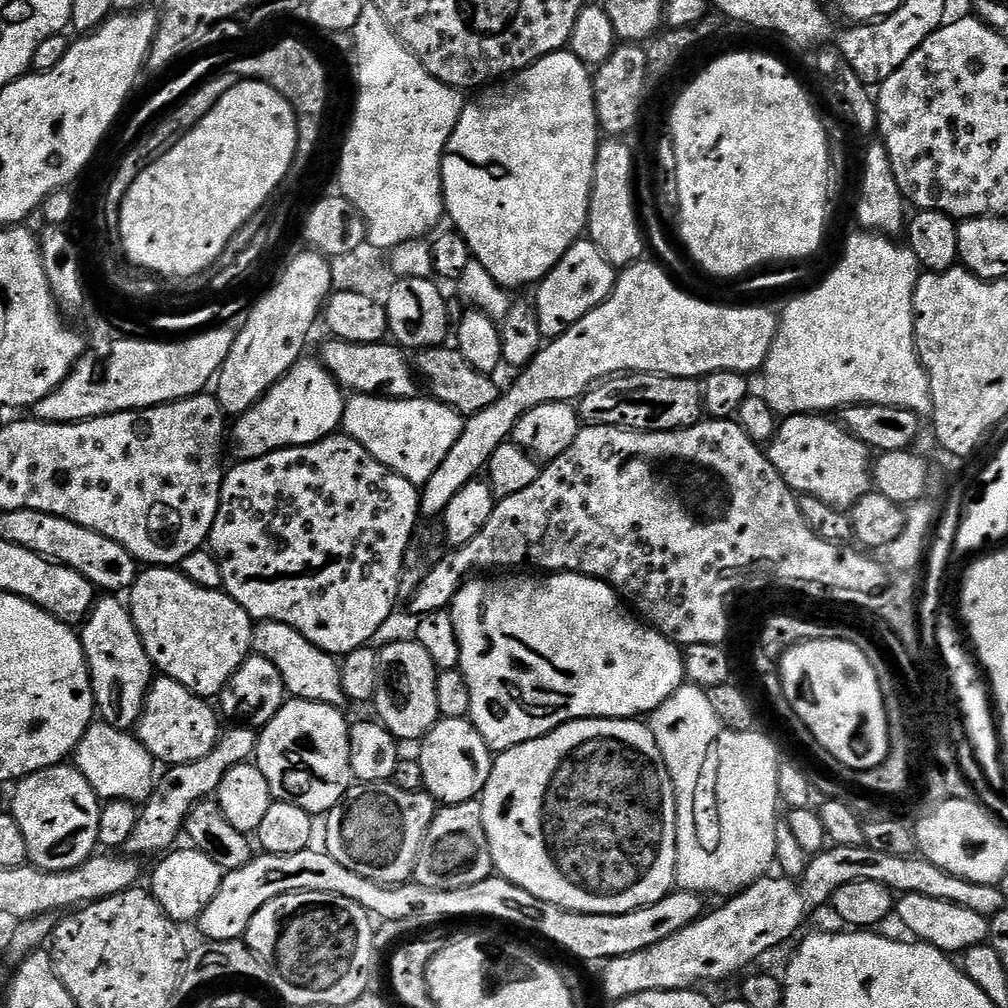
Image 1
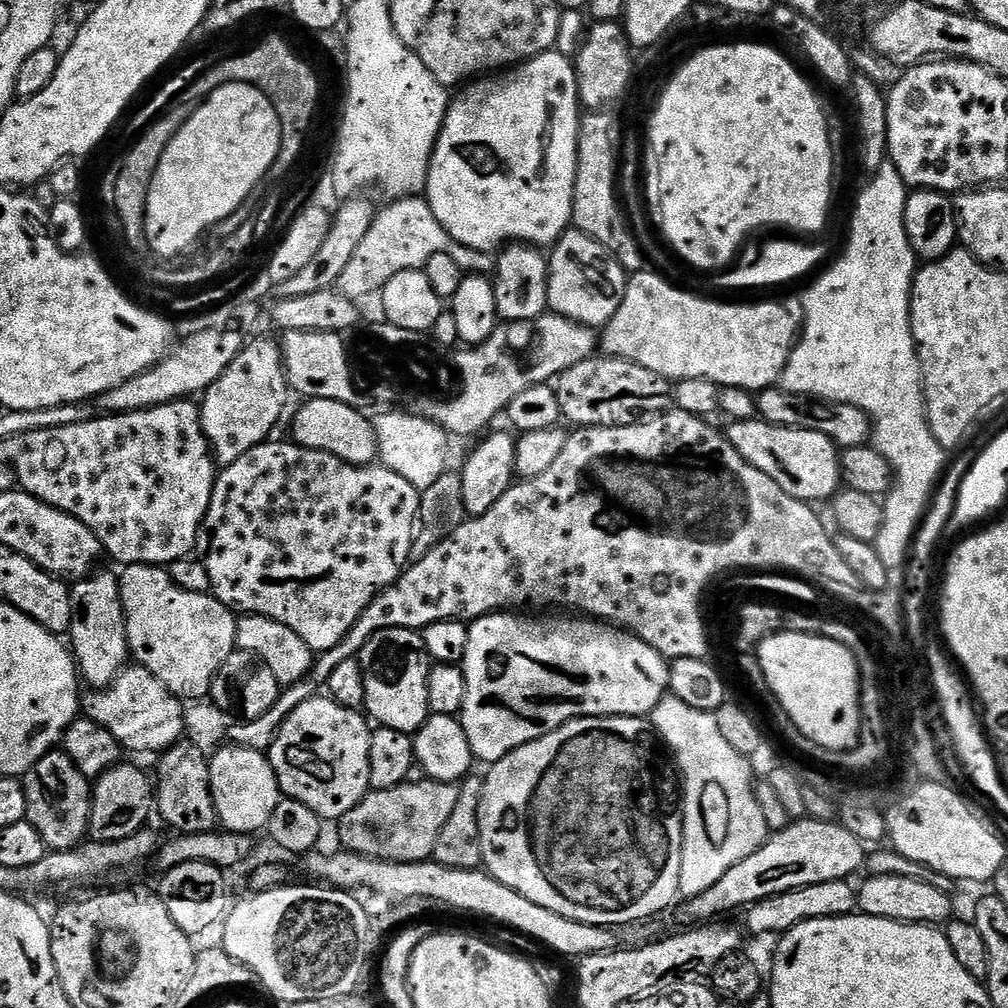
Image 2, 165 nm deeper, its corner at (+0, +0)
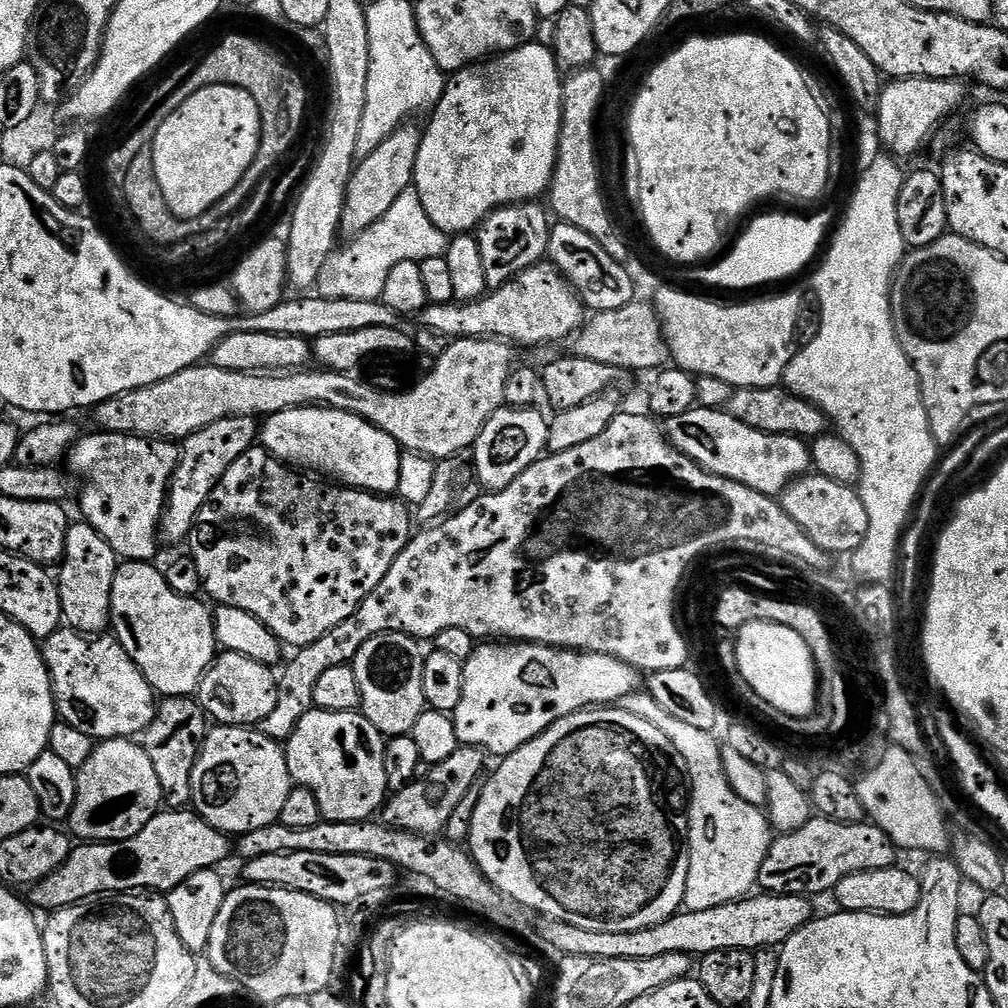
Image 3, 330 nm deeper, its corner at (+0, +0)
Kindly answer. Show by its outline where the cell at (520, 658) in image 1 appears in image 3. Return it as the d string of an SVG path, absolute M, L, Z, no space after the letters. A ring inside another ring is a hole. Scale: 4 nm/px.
M484 642L473 647L470 658L464 661L464 685L462 686L462 702L458 702L454 719L456 733L461 745L470 748L482 748L485 753L496 755L496 758L508 756L514 750L518 750L526 742L530 742L535 736L540 736L554 722L558 722L567 716L573 716L576 712L583 712L593 706L612 706L623 701L624 697L632 695L641 687L642 676L635 668L631 668L626 662L622 662L613 656L606 654L594 654L593 652L574 652L571 648L551 648L548 644L526 644L523 642Z

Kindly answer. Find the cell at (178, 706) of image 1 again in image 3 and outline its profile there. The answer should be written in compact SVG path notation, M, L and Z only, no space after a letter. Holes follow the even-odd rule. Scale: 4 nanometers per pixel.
M61 626L57 632L50 634L50 638L48 640L43 641L42 651L44 654L44 661L48 667L48 673L52 679L52 693L56 699L56 710L59 719L63 721L63 723L75 726L77 730L82 730L82 734L90 734L93 740L97 742L103 742L106 740L126 740L129 738L139 737L144 731L146 731L146 729L148 729L150 722L154 722L158 707L157 693L152 691L150 682L146 682L144 671L134 663L134 661L130 658L130 654L126 654L124 647L122 647L122 645L111 635L100 634L93 638L91 635L76 632L70 627Z

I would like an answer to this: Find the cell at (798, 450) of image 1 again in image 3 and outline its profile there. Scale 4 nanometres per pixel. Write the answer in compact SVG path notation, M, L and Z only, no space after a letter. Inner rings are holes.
M697 406L686 414L678 414L678 418L670 418L666 421L666 435L678 451L686 454L686 458L690 458L710 474L730 478L734 482L742 482L750 486L750 490L758 490L758 494L766 494L773 498L783 497L786 489L812 468L812 453L809 445L801 437L766 434L762 430L754 430L754 426L746 426L746 422L738 422L738 418L719 408Z

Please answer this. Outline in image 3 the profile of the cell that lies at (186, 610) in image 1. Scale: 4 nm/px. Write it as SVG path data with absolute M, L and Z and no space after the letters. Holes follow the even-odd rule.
M143 560L121 563L114 574L112 591L111 631L114 639L130 654L134 663L144 671L146 682L161 697L192 696L199 689L202 678L218 655L216 642L216 617L213 609L203 604L203 599L178 594L168 584L167 575L156 569L157 565Z

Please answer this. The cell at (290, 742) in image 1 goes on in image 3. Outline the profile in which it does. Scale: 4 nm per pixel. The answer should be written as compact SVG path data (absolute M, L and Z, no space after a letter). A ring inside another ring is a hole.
M313 707L286 742L288 769L299 787L309 788L314 798L318 798L324 820L366 820L383 809L390 792L386 782L385 743L386 737L359 711L327 712Z

